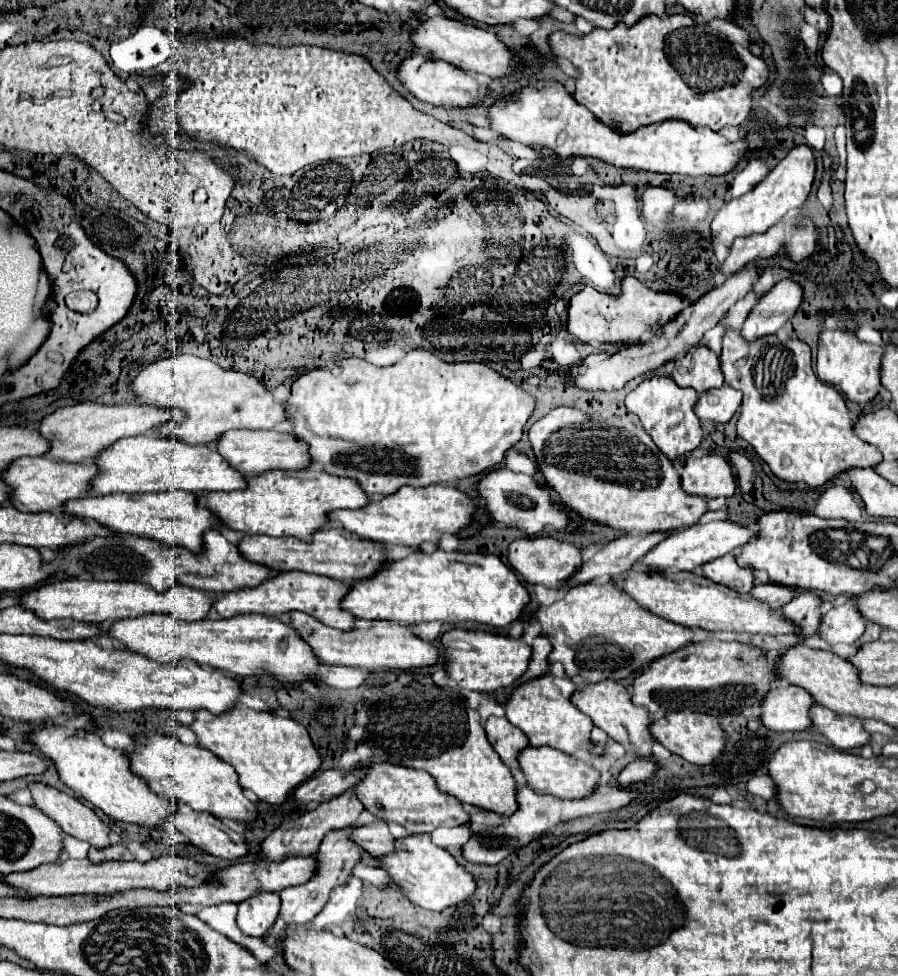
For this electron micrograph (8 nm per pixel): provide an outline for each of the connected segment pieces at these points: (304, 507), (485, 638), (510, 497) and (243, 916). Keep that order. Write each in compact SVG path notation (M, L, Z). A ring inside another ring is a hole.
M308 467L304 471L266 471L248 481L250 485L246 485L246 489L234 493L202 493L202 505L210 505L210 509L226 521L228 529L246 535L292 535L310 541L310 535L328 523L328 511L360 509L368 503L366 493L352 479L328 475L318 467Z
M451 629L444 633L439 640L444 650L444 671L450 679L454 679L462 689L470 691L494 691L500 687L510 687L514 681L522 677L528 669L532 647L524 641L508 639L503 634L493 631Z
M506 467L492 469L476 483L476 495L480 499L480 505L494 521L516 525L526 535L538 535L540 531L564 531L572 527L568 513L552 501L548 489L524 473L514 473Z
M256 893L238 903L238 927L244 935L262 937L278 917L278 893Z

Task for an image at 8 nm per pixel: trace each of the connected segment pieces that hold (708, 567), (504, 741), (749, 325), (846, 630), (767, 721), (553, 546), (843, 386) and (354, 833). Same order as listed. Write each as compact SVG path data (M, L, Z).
M726 555L726 557L720 557L720 559L708 561L702 567L702 573L710 581L728 585L728 587L732 587L732 589L736 589L740 593L748 593L750 587L752 587L752 581L754 581L750 569L744 569L744 567L736 565L734 555Z
M488 717L484 729L490 745L506 763L506 767L510 767L512 771L518 769L516 755L520 749L528 745L528 737L518 727L514 727L506 717Z
M782 279L748 313L742 335L752 341L762 335L776 333L788 319L794 317L802 303L802 285L794 279Z
M844 603L840 607L830 609L822 617L816 633L828 645L836 645L836 643L852 645L864 633L864 625L866 625L866 619L858 613L858 609L852 603Z
M780 685L762 699L760 721L772 731L802 731L810 727L808 711L812 705L814 699L802 687Z
M526 537L526 539L516 539L516 541L510 543L506 559L508 559L508 565L520 575L522 581L526 581L528 585L540 583L540 585L550 587L550 589L560 589L562 583L582 563L580 551L574 545L562 543L562 541L552 539L552 537Z
M820 311L818 313L818 325L820 325L820 335L818 335L818 363L816 363L816 373L818 379L824 383L830 383L832 387L840 389L850 401L864 403L870 401L878 395L880 391L880 359L882 359L882 349L866 343L856 337L854 331L848 329L828 329L826 327L826 317L830 313Z
M382 819L350 827L350 839L354 839L354 843L368 851L372 857L380 857L394 851L394 837L390 835L386 821Z

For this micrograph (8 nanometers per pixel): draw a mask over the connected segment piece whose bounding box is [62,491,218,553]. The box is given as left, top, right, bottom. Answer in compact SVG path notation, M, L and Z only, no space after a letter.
M166 491L166 493L114 493L114 495L102 495L102 497L80 497L74 501L66 501L62 505L64 513L94 519L100 525L106 525L106 529L114 529L118 533L132 533L140 537L152 537L166 545L186 547L190 551L200 551L202 547L202 533L208 529L218 527L216 517L200 509L196 505L196 495L186 491Z

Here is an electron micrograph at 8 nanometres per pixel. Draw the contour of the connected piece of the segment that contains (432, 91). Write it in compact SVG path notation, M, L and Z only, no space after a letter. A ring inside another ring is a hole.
M422 53L408 55L400 63L396 75L398 75L400 85L424 103L442 105L442 107L468 107L468 105L482 101L482 95L478 93L480 83L476 83L472 77L468 77L462 69L458 69L446 61L440 61L440 59L430 59Z

